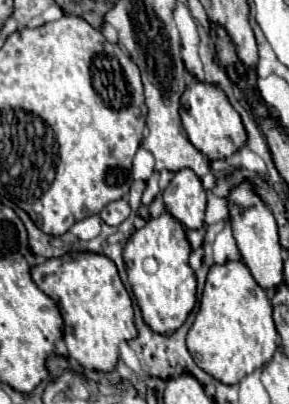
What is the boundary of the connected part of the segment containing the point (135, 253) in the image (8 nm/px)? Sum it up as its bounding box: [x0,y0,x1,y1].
[124,211,196,331]

